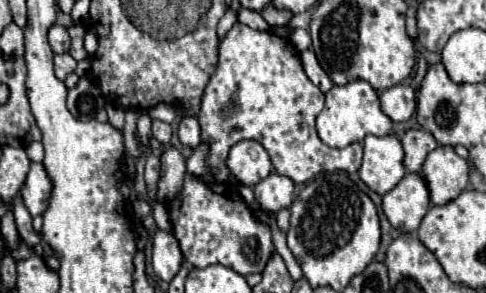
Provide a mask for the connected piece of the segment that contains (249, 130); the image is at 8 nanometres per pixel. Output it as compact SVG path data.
M234 23L234 27L220 43L218 67L206 85L202 105L198 111L202 143L208 145L206 165L212 169L214 179L218 183L232 183L232 173L226 165L226 153L230 151L232 145L244 139L254 139L262 143L272 159L274 171L282 173L284 177L290 177L294 183L306 183L320 171L348 171L348 173L358 171L362 163L360 143L352 143L344 149L332 149L320 141L314 127L314 119L322 111L322 101L324 93L306 77L300 63L300 55L294 49L294 45L290 45L288 39L276 35L274 31L256 31L250 29L248 25Z

